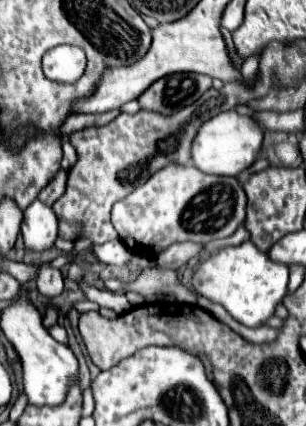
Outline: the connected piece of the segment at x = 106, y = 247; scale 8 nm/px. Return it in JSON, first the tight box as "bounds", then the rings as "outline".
{"bounds":[92,243,126,267],"outline":[[[104,243],[104,245],[96,245],[96,247],[92,247],[92,249],[94,249],[94,255],[96,255],[102,263],[122,267],[126,261],[124,261],[122,251],[118,251],[118,247],[122,247],[122,245],[120,245],[120,243]]]}

